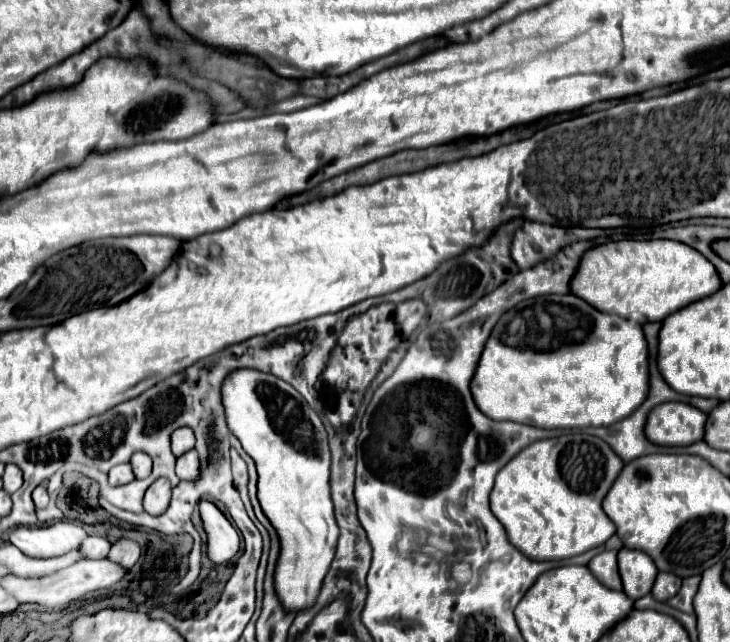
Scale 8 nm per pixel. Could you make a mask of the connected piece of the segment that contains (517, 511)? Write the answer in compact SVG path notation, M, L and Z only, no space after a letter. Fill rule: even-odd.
M566 434L538 440L518 452L496 474L490 508L504 524L510 542L524 556L564 560L604 544L616 532L602 510L602 500L622 468L622 458L596 436Z

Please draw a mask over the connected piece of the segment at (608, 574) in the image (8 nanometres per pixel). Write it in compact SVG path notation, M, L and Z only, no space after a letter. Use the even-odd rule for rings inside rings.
M604 550L602 554L594 556L588 564L588 568L592 570L592 574L606 584L612 590L622 590L622 582L620 582L620 574L616 570L616 550Z

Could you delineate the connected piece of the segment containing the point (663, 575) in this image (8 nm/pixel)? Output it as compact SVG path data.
M660 572L656 582L654 582L654 588L652 588L652 598L658 600L658 602L666 602L670 600L672 596L678 594L682 586L682 578L676 576L676 574L668 574L668 572Z

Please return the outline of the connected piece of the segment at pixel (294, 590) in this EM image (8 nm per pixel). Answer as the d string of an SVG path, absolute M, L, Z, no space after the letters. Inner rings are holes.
M238 368L232 370L222 382L222 406L228 430L240 440L246 454L252 456L258 468L258 500L272 522L272 526L280 534L282 550L276 566L276 592L280 602L286 610L304 610L314 604L322 580L330 568L330 562L336 552L338 540L338 526L332 512L330 500L330 450L328 438L322 420L318 414L308 406L308 402L292 388L288 382L276 378L274 374L252 370L252 368Z

